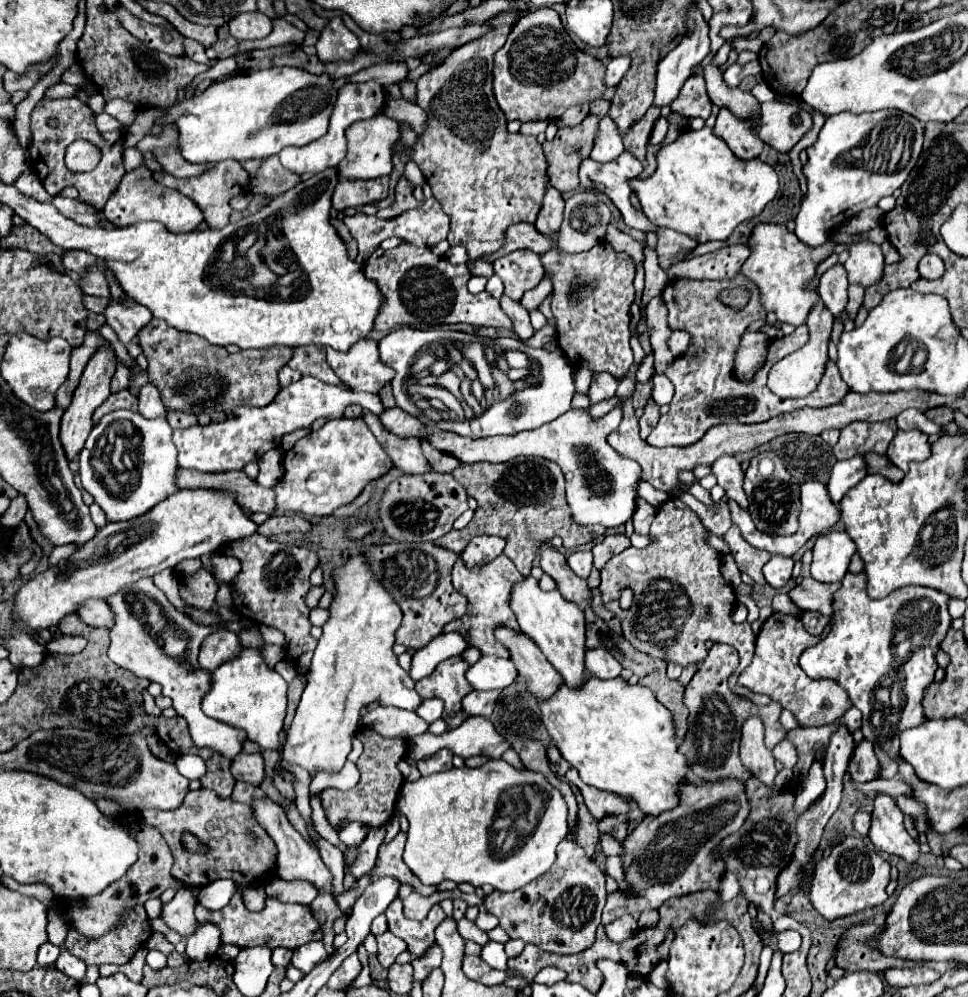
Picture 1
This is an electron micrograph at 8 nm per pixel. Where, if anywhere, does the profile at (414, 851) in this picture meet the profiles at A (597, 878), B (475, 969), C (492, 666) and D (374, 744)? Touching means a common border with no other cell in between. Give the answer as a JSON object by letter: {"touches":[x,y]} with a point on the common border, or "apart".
{"A":{"touches":[540,874]},"B":"apart","C":"apart","D":{"touches":[397,795]}}

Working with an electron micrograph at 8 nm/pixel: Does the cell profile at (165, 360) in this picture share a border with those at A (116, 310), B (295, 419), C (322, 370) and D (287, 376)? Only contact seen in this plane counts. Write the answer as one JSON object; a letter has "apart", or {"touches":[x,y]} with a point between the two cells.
{"A":{"touches":[141,327]},"B":{"touches":[253,406]},"C":{"touches":[292,355]},"D":{"touches":[278,373]}}

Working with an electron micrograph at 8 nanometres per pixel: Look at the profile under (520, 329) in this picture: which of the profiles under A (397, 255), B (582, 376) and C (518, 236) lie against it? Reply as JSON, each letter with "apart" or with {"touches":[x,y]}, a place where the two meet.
{"A":{"touches":[506,314]},"B":"apart","C":"apart"}

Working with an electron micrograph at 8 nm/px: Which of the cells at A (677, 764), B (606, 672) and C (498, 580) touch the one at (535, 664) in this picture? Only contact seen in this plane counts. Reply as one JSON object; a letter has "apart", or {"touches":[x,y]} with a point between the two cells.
{"A":{"touches":[552,694]},"B":"apart","C":{"touches":[500,642]}}

